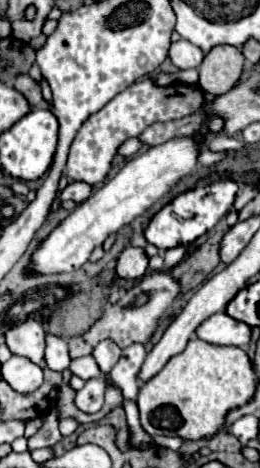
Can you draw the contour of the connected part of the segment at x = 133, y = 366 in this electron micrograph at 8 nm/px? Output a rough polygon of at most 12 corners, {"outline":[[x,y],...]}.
{"outline":[[123,348],[111,380],[125,400],[137,398],[135,376],[145,362],[145,350]]}

